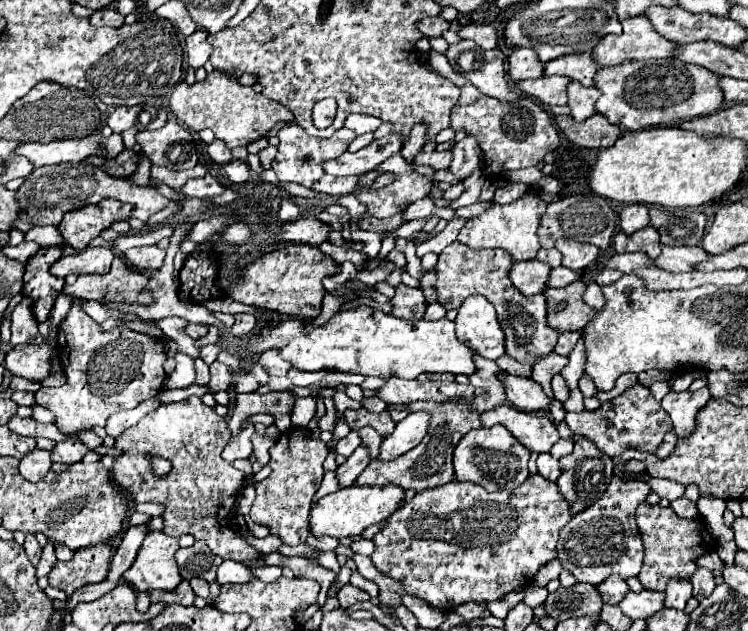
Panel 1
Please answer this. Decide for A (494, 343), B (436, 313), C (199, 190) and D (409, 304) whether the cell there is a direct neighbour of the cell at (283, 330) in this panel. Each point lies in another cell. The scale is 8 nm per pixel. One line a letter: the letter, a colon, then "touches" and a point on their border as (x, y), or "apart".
A: touches (463, 341)
B: touches (433, 321)
C: apart
D: touches (404, 318)

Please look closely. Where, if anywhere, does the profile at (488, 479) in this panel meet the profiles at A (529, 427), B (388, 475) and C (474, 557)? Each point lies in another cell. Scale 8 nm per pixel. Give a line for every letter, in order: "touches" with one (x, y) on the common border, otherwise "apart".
A: touches (510, 433)
B: touches (456, 446)
C: touches (492, 491)

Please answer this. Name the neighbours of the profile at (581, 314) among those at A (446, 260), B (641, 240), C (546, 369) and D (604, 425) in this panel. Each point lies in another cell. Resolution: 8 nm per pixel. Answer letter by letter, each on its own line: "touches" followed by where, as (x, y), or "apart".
A: touches (547, 315)
B: apart
C: apart
D: apart

